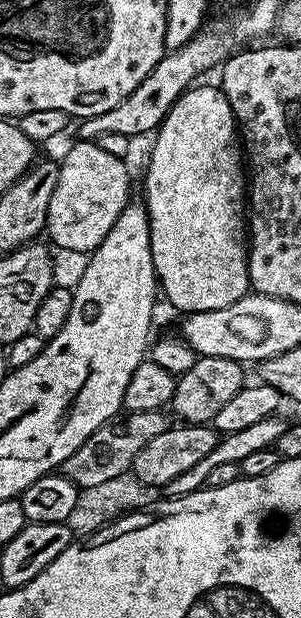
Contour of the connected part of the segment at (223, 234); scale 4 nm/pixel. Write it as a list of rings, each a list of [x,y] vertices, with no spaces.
[[[195,85],[189,91],[183,93],[177,101],[172,105],[172,109],[167,113],[166,120],[158,127],[156,134],[153,136],[154,148],[150,151],[150,164],[146,167],[146,199],[144,198],[144,206],[148,217],[150,218],[150,240],[152,241],[152,261],[154,262],[154,273],[158,277],[158,286],[161,294],[166,294],[166,299],[181,313],[189,313],[192,311],[211,311],[212,309],[224,309],[224,305],[232,305],[236,301],[240,301],[251,290],[250,286],[250,252],[248,250],[248,171],[244,166],[244,147],[240,142],[240,132],[238,130],[238,122],[234,119],[232,113],[232,105],[228,105],[228,97],[217,86],[201,87]]]

